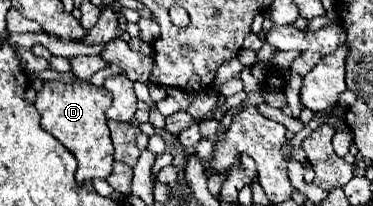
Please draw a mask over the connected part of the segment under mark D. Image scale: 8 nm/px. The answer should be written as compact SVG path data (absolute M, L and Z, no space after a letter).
M86 80L78 84L62 84L62 82L48 82L36 94L36 110L40 112L42 128L48 130L60 144L64 144L78 160L76 182L92 182L96 178L108 178L112 170L112 156L114 146L110 142L110 130L106 124L106 108L112 104L112 96L104 88L94 88Z

